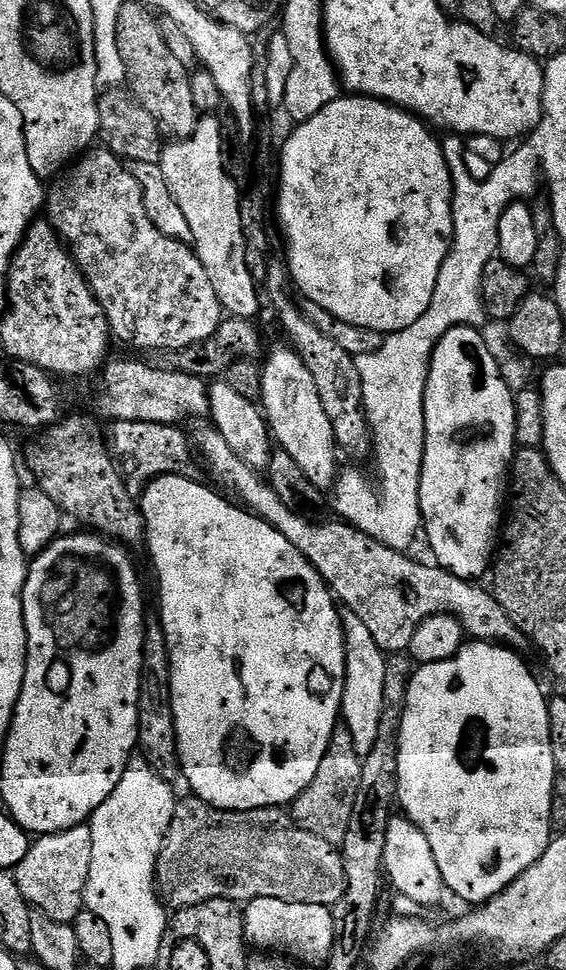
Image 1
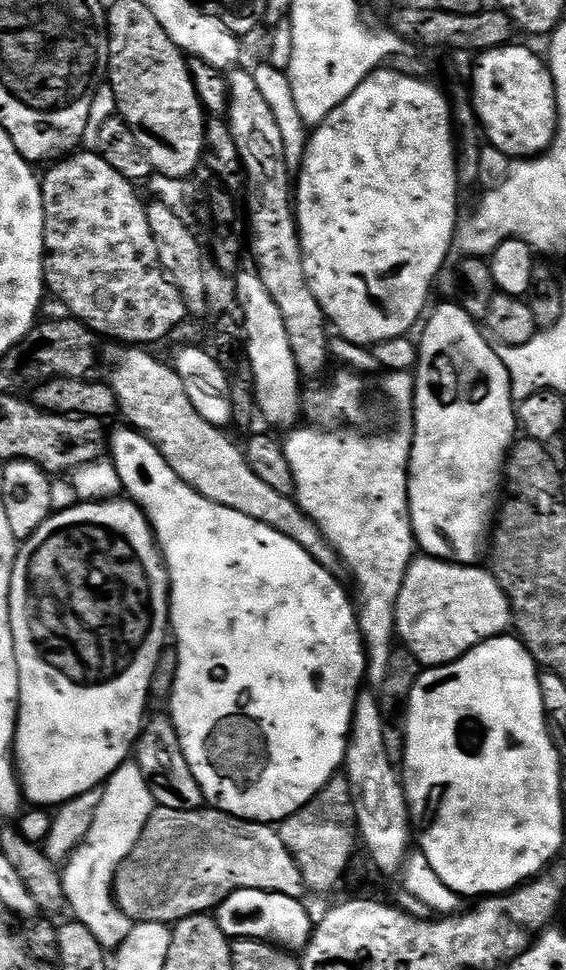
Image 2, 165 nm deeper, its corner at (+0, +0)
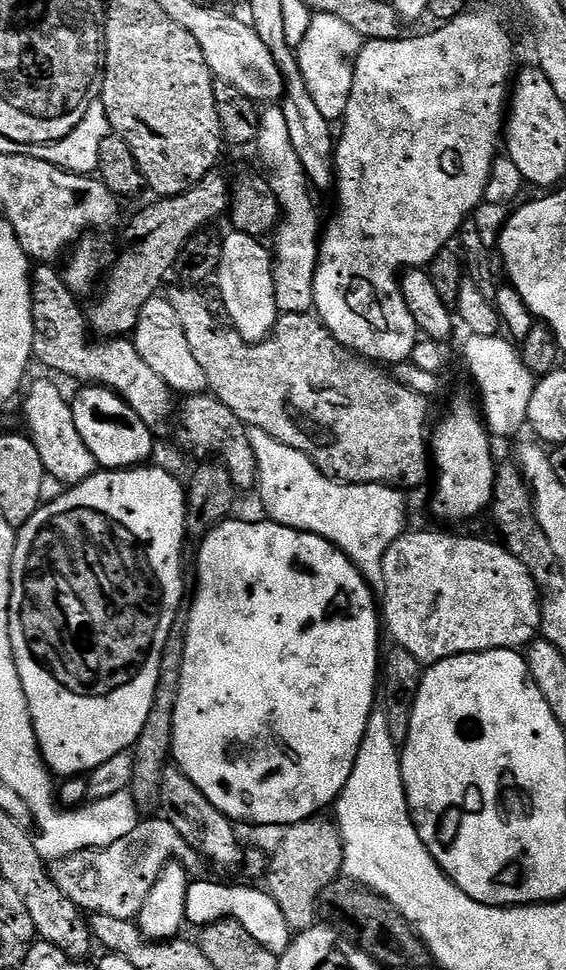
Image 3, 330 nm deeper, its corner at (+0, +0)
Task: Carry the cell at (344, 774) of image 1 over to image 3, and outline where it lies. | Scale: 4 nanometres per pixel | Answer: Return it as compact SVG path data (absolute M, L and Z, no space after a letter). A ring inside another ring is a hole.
M317 814L310 820L287 825L283 829L284 837L277 842L272 856L270 852L266 864L266 890L274 902L278 902L282 914L286 914L286 922L296 934L316 927L322 890L326 890L330 882L341 879L344 871L344 847L340 829L331 819L324 818Z

